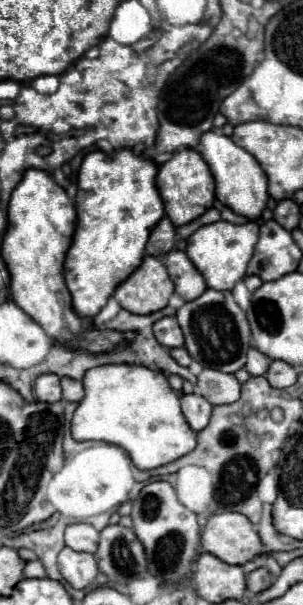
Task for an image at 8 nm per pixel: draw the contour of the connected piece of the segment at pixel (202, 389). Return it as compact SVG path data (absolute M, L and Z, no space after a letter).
M204 368L198 376L196 392L210 404L232 404L240 398L240 382L234 378L234 374Z

